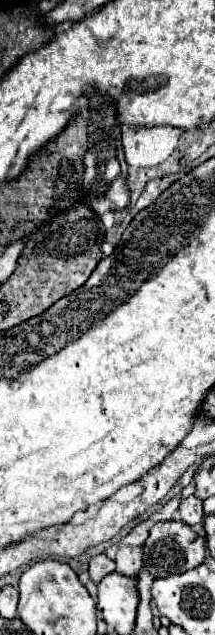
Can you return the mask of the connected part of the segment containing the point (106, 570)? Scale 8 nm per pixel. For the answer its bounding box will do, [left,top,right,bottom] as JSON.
[88,554,116,584]

